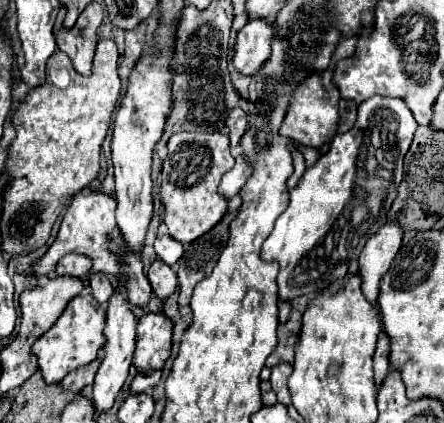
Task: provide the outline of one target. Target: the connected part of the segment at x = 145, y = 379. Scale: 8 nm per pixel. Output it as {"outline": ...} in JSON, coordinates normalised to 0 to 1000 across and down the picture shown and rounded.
{"outline":[[[351,875],[351,879],[338,879],[338,884],[315,884],[315,879],[311,879],[311,884],[302,889],[297,908],[293,908],[293,927],[297,927],[297,931],[338,927],[338,917],[356,908],[360,884],[365,884],[365,879],[356,879],[356,875]]]}

